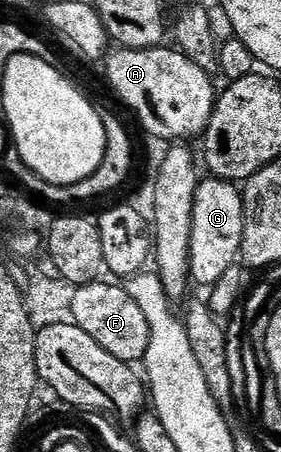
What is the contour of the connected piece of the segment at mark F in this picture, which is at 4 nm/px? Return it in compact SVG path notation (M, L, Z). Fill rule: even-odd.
M98 280L82 284L72 293L72 321L85 331L98 345L113 354L119 361L137 364L146 359L151 331L148 319L122 285L107 284Z

